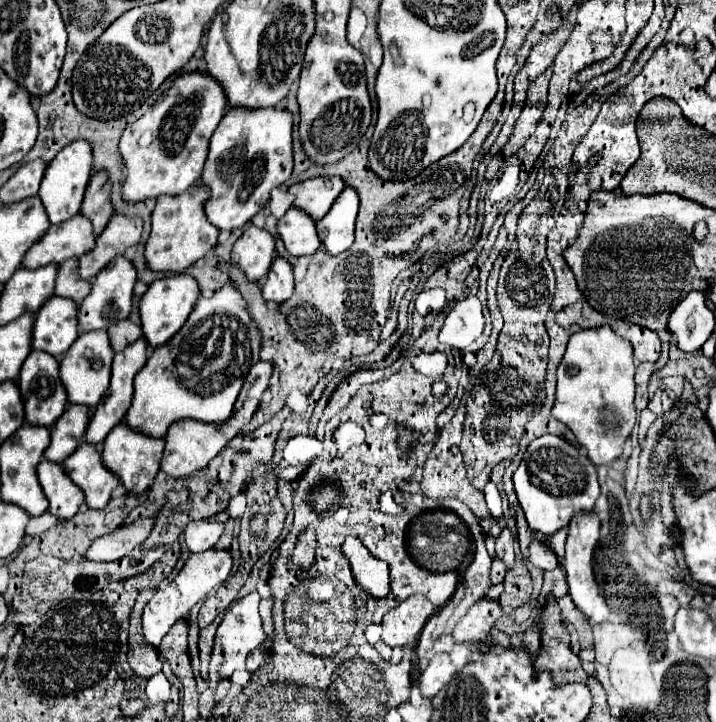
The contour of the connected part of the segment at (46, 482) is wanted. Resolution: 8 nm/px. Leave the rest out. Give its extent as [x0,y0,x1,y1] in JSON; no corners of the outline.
[37,459,83,519]

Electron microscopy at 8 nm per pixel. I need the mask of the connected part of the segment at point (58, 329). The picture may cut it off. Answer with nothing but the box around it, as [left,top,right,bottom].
[33,295,79,357]

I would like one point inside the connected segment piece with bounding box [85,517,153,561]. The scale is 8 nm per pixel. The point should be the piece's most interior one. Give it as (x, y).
(118, 543)

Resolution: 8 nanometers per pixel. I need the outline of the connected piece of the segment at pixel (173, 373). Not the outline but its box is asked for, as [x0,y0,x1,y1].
[125,283,261,437]

